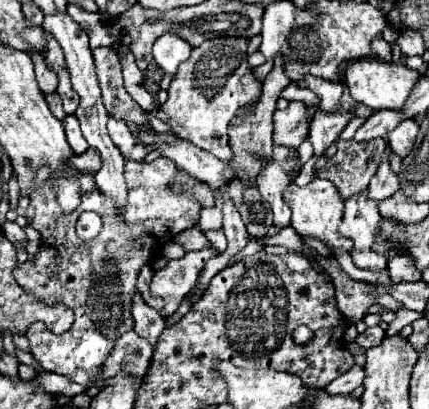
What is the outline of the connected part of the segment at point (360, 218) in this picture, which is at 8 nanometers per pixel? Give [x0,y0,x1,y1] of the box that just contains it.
[339,189,387,271]

